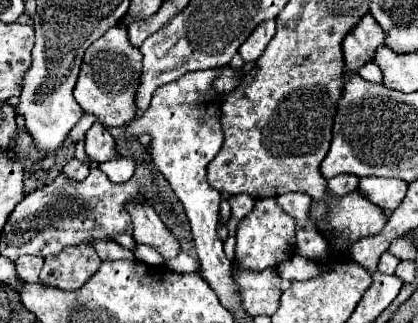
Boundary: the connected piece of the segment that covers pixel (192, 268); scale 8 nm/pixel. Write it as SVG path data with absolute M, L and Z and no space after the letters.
M180 253L174 259L166 261L168 269L172 269L174 273L196 273L198 271L198 263L196 259L192 259L188 253Z

